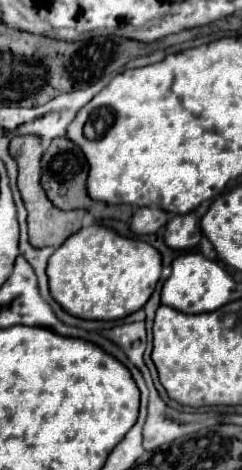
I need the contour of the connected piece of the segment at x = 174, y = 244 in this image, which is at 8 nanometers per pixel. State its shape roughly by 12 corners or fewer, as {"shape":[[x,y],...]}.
{"shape":[[173,216],[163,238],[169,248],[193,250],[203,238],[197,216]]}

